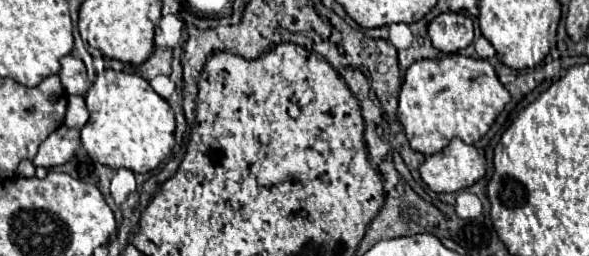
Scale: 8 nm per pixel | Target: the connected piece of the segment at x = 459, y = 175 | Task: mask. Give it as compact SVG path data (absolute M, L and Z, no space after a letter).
M453 139L443 151L427 157L421 165L421 179L435 193L453 193L467 189L481 177L485 177L485 157L473 145L467 145L461 139Z

